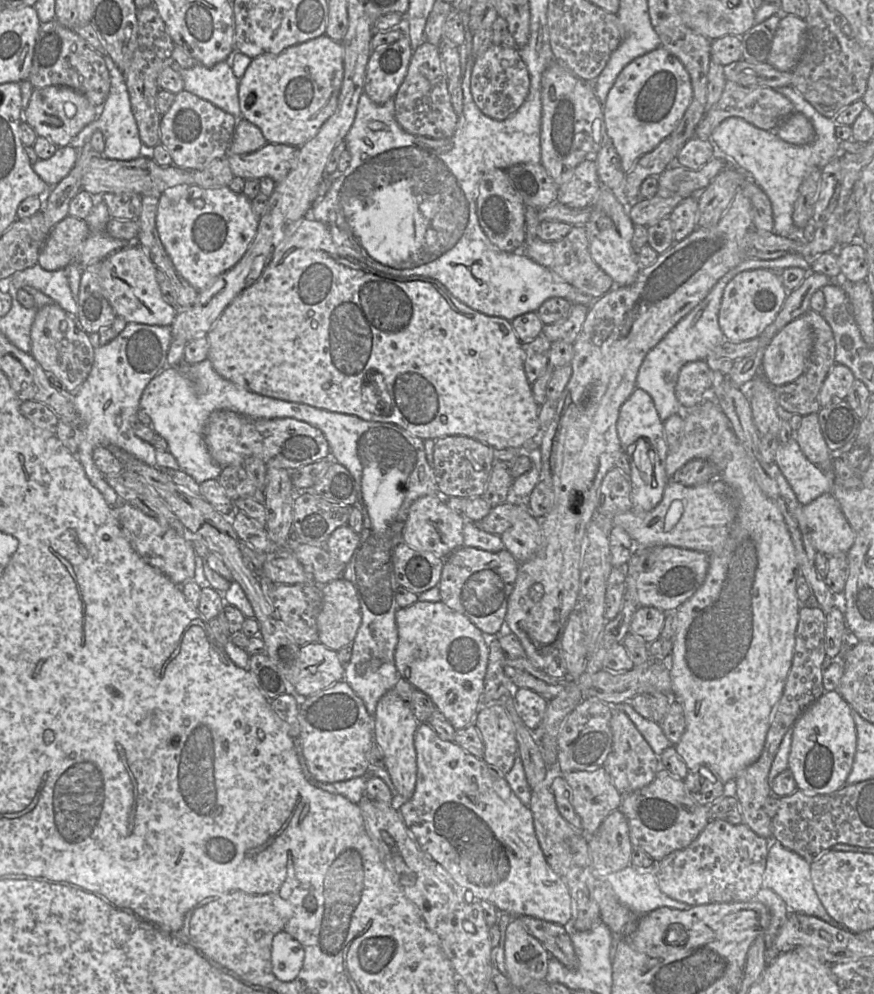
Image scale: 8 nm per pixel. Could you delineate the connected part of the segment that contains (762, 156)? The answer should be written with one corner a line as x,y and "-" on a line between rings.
784,86
776,90
788,98
797,113
803,114
813,125
816,137
814,141
806,145
793,145
783,141
775,131
761,130
741,118
730,117
725,119
712,133
710,140
717,147
718,155
726,157
726,166
739,168
751,180
758,185
769,198
772,206
773,233
789,239
802,240
803,230
797,228
792,220
794,203
797,199
799,186
804,176
813,169
822,170
826,164
835,158
839,142
835,136
836,123
833,119
821,115
809,102
807,102
793,87

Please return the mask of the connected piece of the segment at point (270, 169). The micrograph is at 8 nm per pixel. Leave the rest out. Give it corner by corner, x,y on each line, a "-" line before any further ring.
266,143
262,148
248,154
226,156
234,176
243,179
270,177
276,183
289,173
297,148
286,144

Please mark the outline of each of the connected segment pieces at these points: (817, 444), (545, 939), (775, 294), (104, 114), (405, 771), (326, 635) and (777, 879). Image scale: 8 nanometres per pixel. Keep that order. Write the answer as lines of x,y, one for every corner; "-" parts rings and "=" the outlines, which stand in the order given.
818,413
803,416
796,432
796,440
810,462
824,472
832,472
833,459
820,428
=
530,916
514,918
518,918
524,929
541,942
551,957
569,969
578,967
578,958
570,936
571,927
=
756,269
740,272
725,286
718,312
718,325
726,341
740,343
759,337
774,322
788,295
779,271
=
106,55
104,59
109,70
111,87
105,103
101,106
99,116
94,120
93,132
89,135
93,135
97,130
103,133
105,147
102,156
105,158
122,161
134,160
146,154
147,150
144,148
143,142
140,139
138,125
133,115
130,96
123,73
110,56
=
394,689
386,692
378,701
374,714
374,742
384,755
384,767
396,789
394,804
399,806
409,800
417,782
417,753
414,744
415,732
419,723
409,702
404,701
=
337,579
323,585
321,592
318,642
334,651
352,646
361,624
360,604
354,586
348,580
=
771,840
763,874
762,887
774,891
785,902
790,913
802,913
808,916
814,916
834,927
847,929
843,924
834,920
821,903
812,882
810,864
797,853
783,847
780,842

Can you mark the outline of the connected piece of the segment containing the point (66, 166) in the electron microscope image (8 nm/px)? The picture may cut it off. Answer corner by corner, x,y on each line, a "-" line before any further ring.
71,145
58,147
49,159
39,159
32,165
35,173
50,187
58,184
73,169
79,156
79,150

